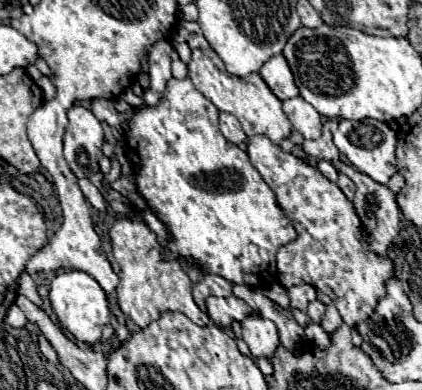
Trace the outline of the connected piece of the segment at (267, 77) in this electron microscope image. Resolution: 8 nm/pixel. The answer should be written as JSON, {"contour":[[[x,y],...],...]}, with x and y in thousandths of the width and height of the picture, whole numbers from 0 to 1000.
{"contour":[[[654,141],[654,146],[635,151],[616,177],[616,197],[626,203],[626,213],[640,223],[640,233],[664,259],[706,244],[701,218],[697,218],[697,192],[692,192],[673,141]]]}

